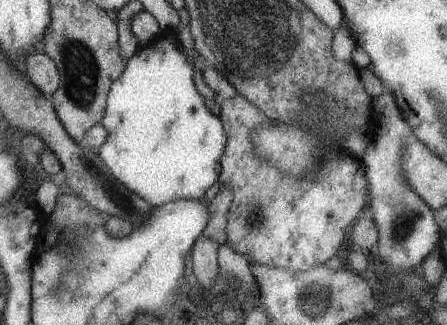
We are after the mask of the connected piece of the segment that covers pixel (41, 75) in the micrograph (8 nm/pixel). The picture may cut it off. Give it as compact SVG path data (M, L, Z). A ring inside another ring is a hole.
M31 52L25 56L26 77L41 91L49 96L59 85L55 63L46 54Z

